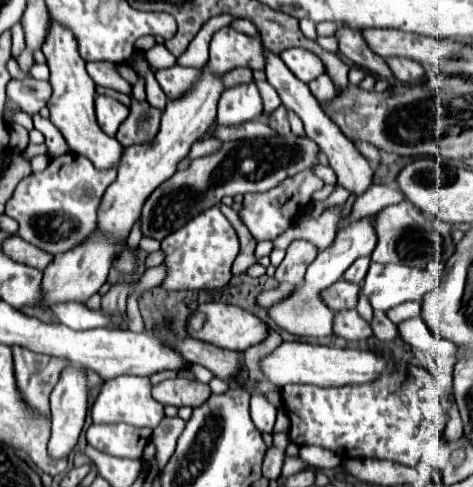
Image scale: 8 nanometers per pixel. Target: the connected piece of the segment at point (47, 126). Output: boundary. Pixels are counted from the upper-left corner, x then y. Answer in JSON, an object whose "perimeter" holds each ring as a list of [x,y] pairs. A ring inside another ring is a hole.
{"perimeter":[[[40,114],[32,116],[34,127],[44,137],[46,137],[46,147],[48,147],[48,157],[56,157],[56,155],[64,155],[64,153],[70,153],[70,147],[66,143],[66,139],[62,137],[62,133],[52,125],[50,119],[44,119]]]}

